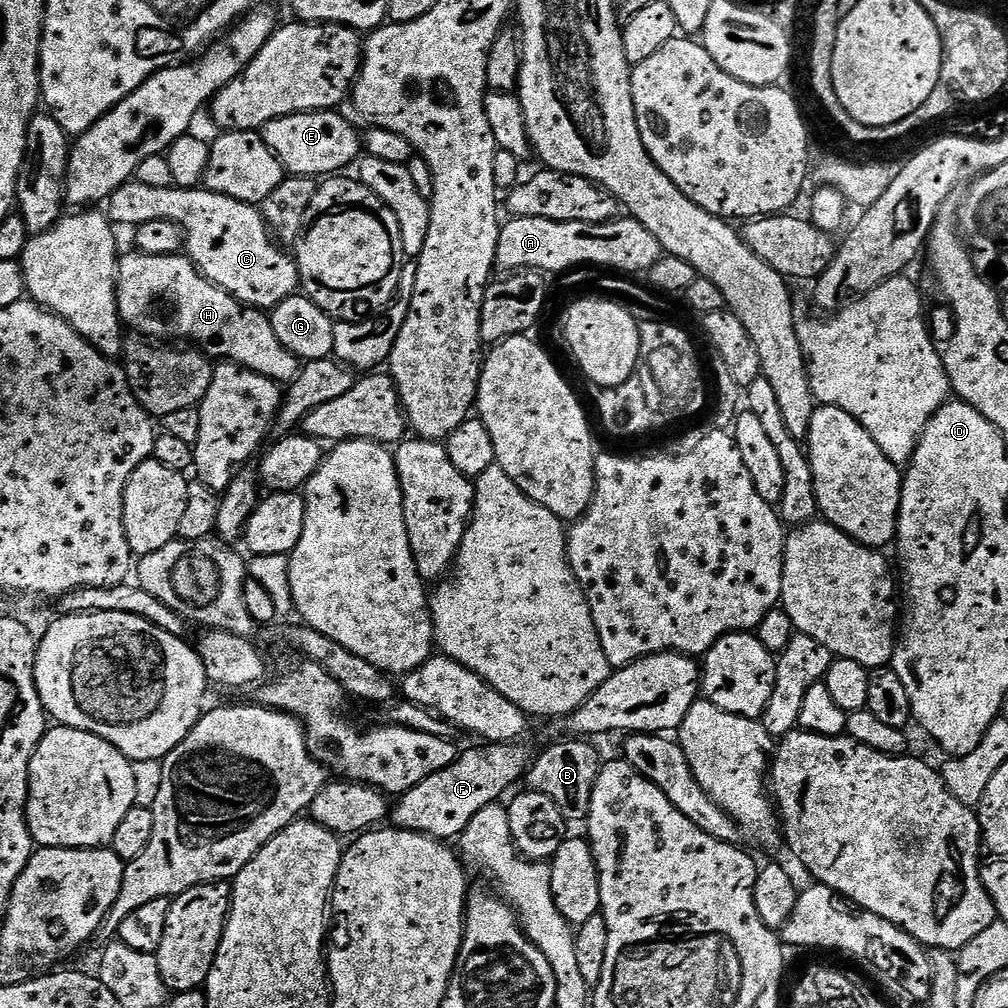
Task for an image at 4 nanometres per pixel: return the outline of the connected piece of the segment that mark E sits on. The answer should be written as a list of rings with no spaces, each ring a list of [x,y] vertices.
[[[336,110],[326,112],[299,112],[293,116],[274,118],[266,122],[262,135],[266,146],[282,162],[285,173],[293,176],[328,178],[340,174],[348,163],[362,152],[362,136],[356,128]]]

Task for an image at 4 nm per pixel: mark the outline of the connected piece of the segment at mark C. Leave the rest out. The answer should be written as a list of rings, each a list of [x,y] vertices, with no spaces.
[[[129,182],[107,201],[106,215],[116,226],[135,226],[155,220],[174,222],[184,233],[183,247],[196,269],[247,307],[271,310],[297,291],[300,275],[295,259],[289,253],[287,256],[284,253],[287,251],[273,240],[255,204],[209,192],[203,186],[159,188]]]

